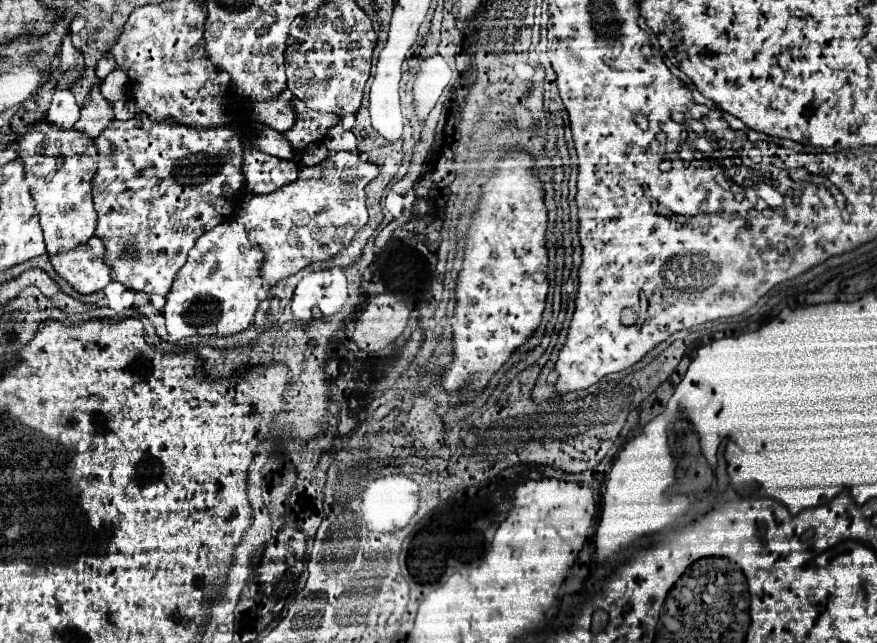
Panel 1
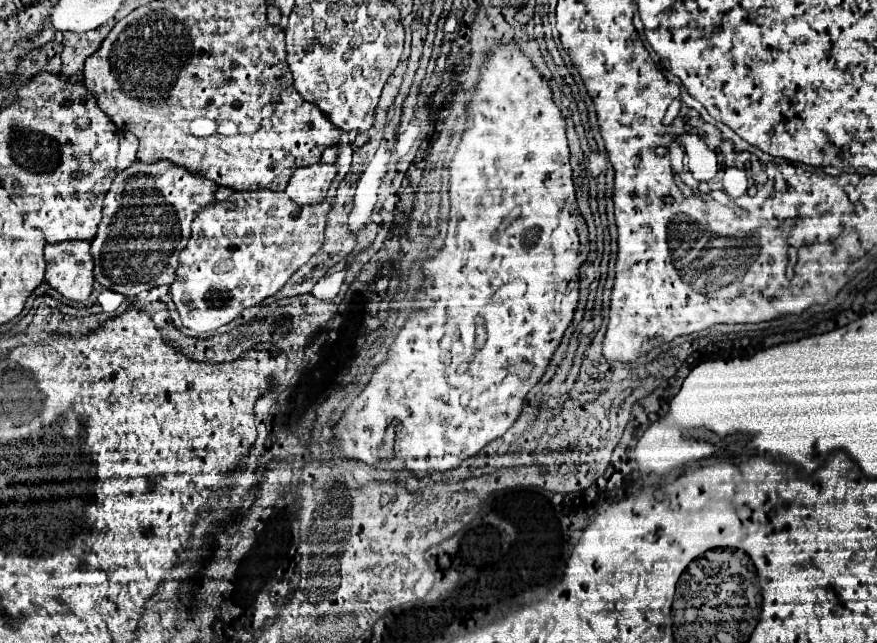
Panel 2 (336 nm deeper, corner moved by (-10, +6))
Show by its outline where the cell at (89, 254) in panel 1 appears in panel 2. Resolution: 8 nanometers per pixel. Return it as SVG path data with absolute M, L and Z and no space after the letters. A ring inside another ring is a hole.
M87 241L45 245L45 281L69 301L85 301L93 291L93 259Z

